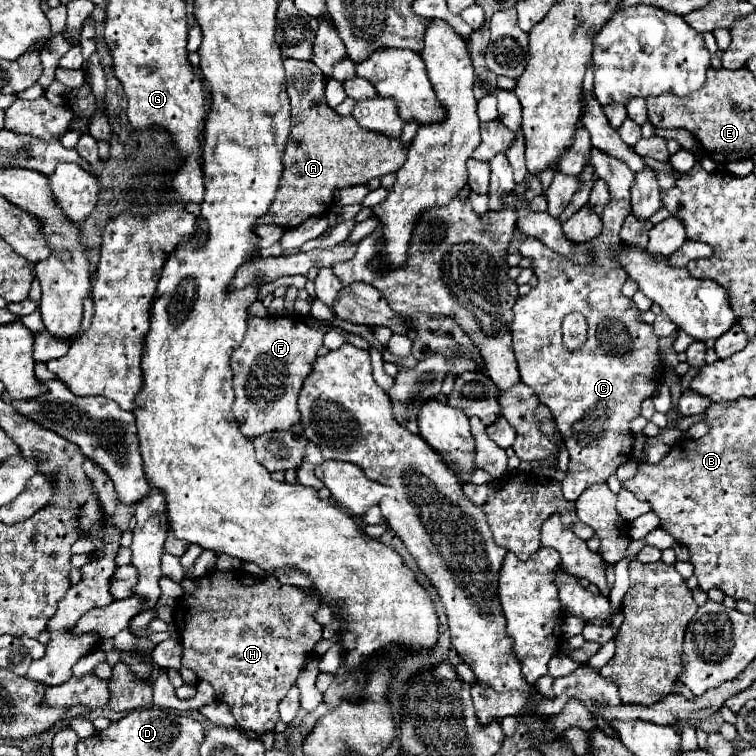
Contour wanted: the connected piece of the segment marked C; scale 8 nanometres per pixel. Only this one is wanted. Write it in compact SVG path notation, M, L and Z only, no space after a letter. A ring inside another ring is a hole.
M597 147L591 149L591 163L611 193L611 201L601 217L601 235L581 244L597 253L597 261L585 265L573 263L549 251L539 239L527 237L519 245L519 253L533 259L531 267L539 283L525 297L517 297L511 323L521 381L533 387L539 401L551 409L569 451L569 475L563 479L563 495L569 501L575 501L593 483L607 483L617 467L633 457L629 423L641 415L641 403L655 393L663 379L659 337L655 337L651 325L641 321L633 299L621 293L627 275L619 263L609 257L621 242L621 223L631 211L629 189L635 173L621 159ZM575 311L585 315L589 333L585 347L569 353L561 341L561 321L567 313Z

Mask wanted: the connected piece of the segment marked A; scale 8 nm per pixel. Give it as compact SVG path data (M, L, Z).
M285 59L283 63L291 101L291 137L283 155L285 171L277 199L259 223L275 223L293 229L307 219L323 215L333 205L337 191L397 171L407 159L409 143L403 143L401 137L367 131L353 115L343 117L331 109L325 101L325 75L313 61Z

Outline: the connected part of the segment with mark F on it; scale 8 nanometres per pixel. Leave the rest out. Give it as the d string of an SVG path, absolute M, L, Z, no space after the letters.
M301 315L249 317L243 343L231 355L235 405L233 413L243 435L257 437L265 431L281 431L299 421L297 397L313 371L317 349L323 345L323 331L313 329Z

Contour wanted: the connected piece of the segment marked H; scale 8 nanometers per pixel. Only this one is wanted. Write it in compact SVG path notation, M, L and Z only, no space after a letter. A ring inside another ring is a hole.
M241 569L211 571L199 579L193 593L183 595L175 605L175 625L183 643L183 665L193 669L197 679L207 681L215 689L217 701L229 705L239 727L259 735L273 733L279 721L279 701L287 695L311 657L315 643L321 639L323 627L313 617L319 607L321 599L315 589L305 591L295 585L283 585L277 575L255 579Z

